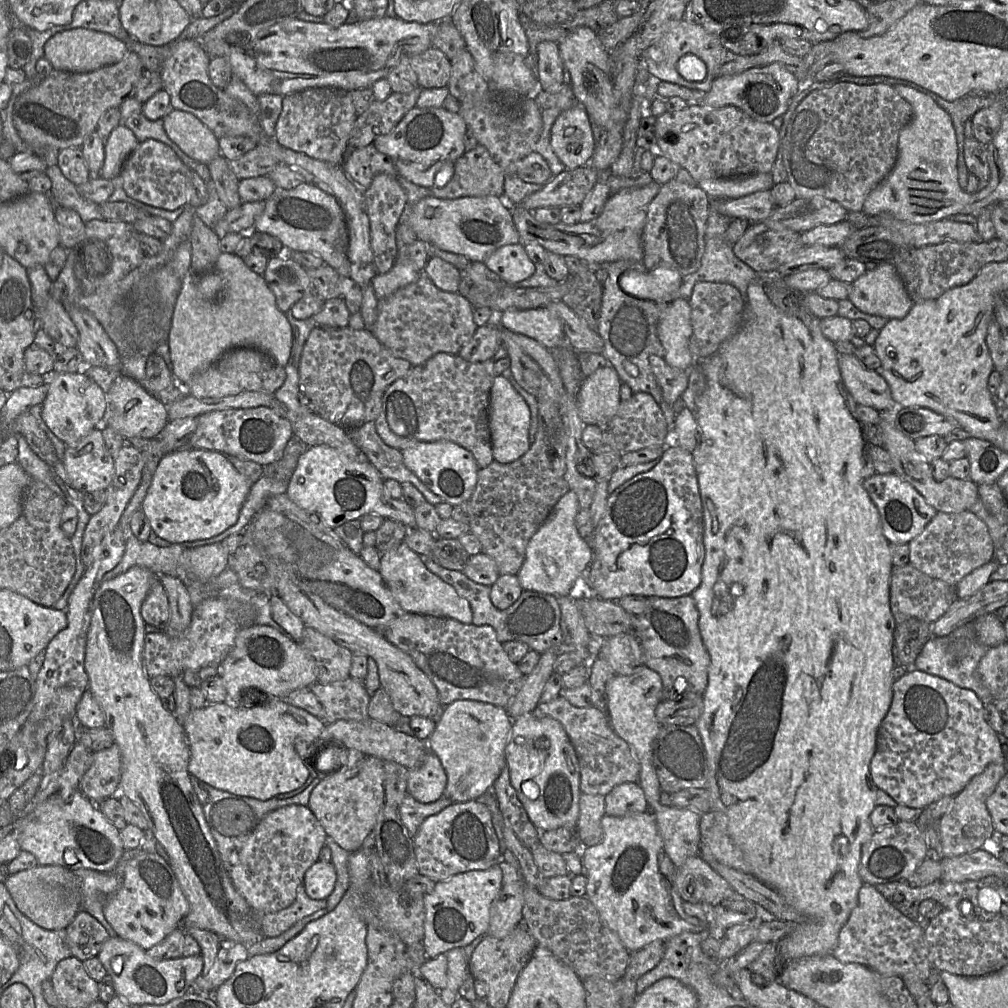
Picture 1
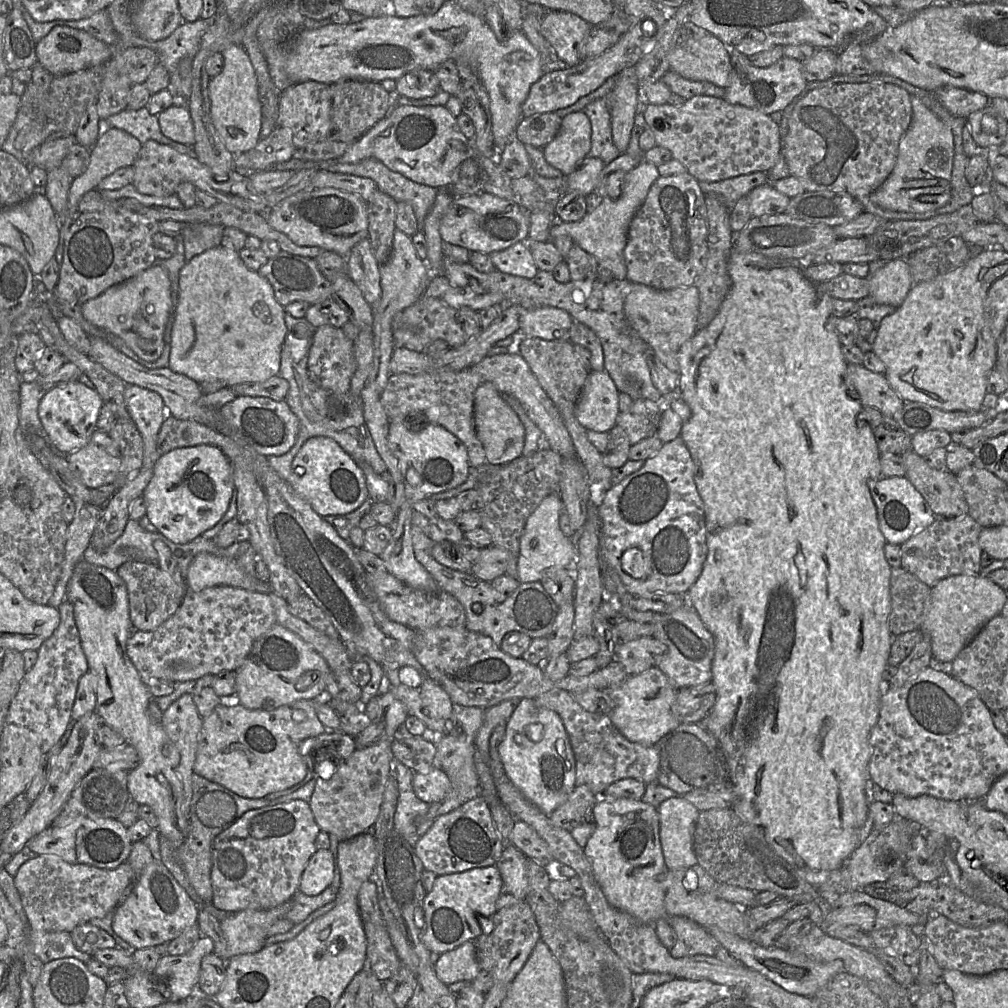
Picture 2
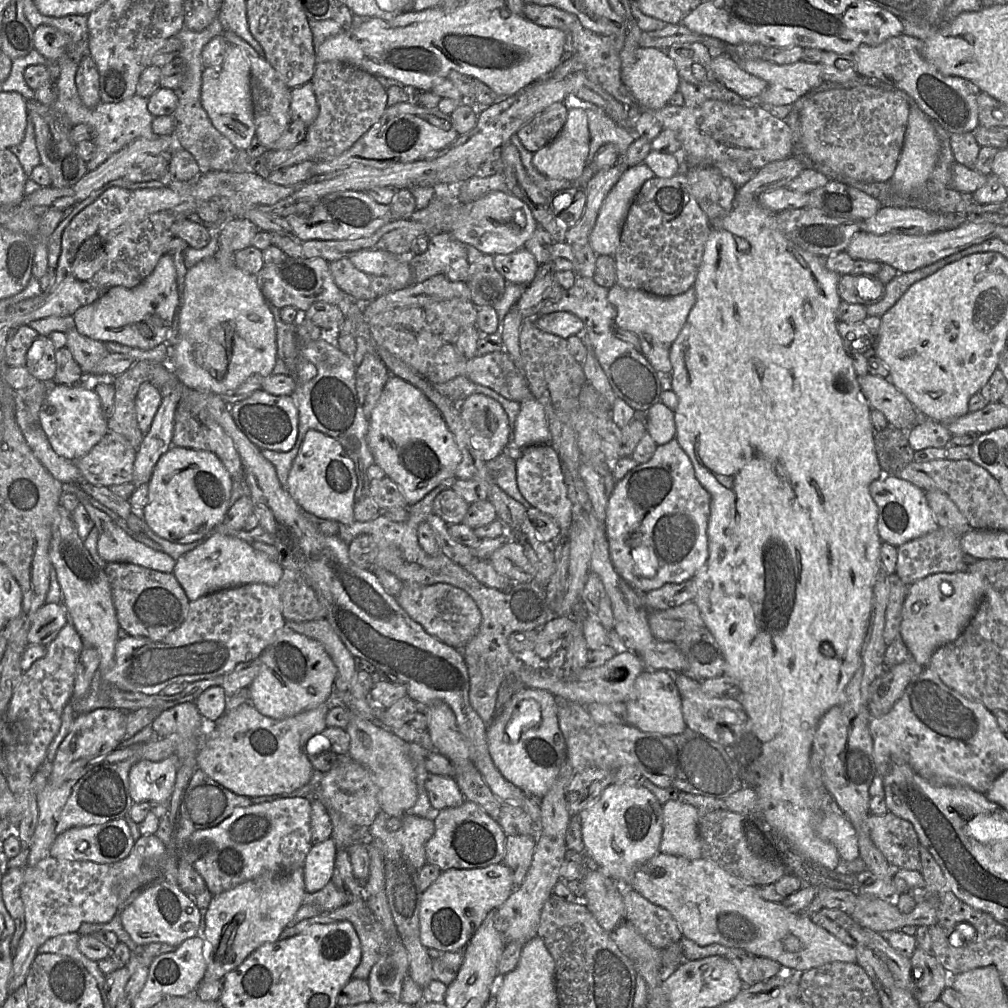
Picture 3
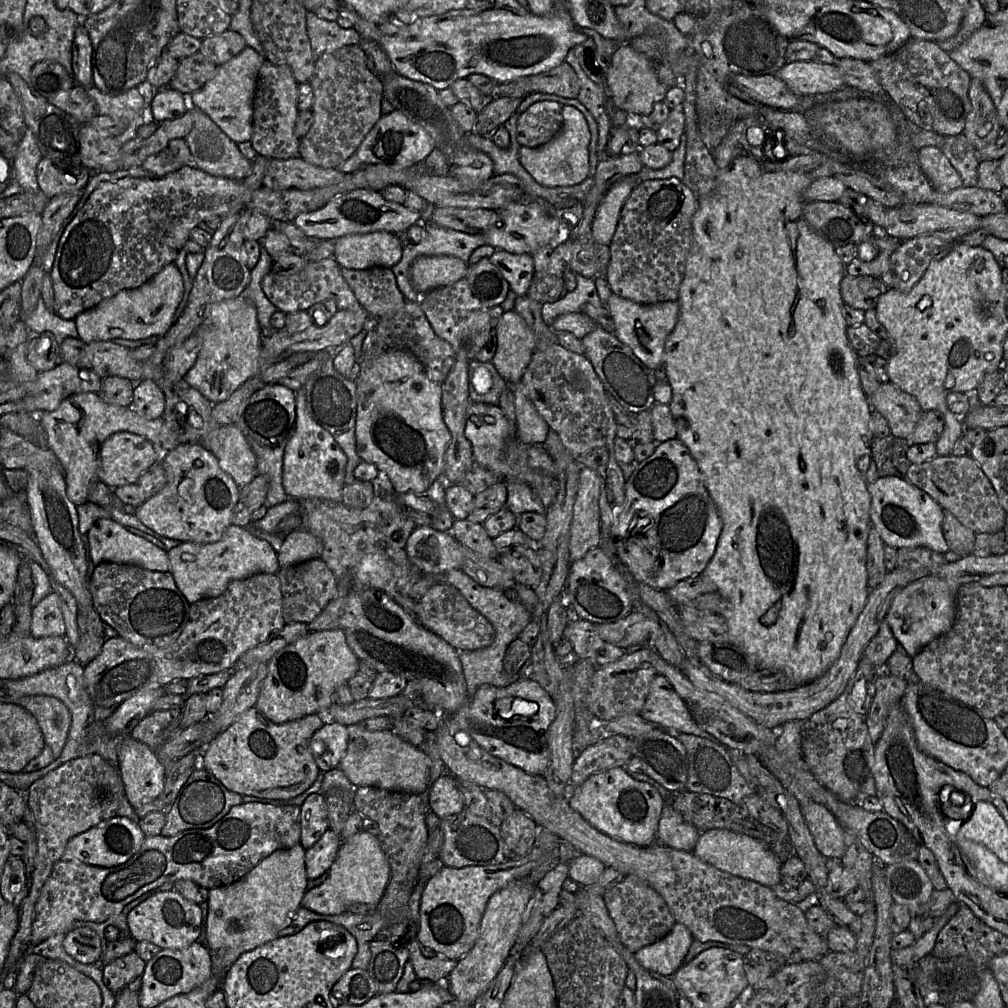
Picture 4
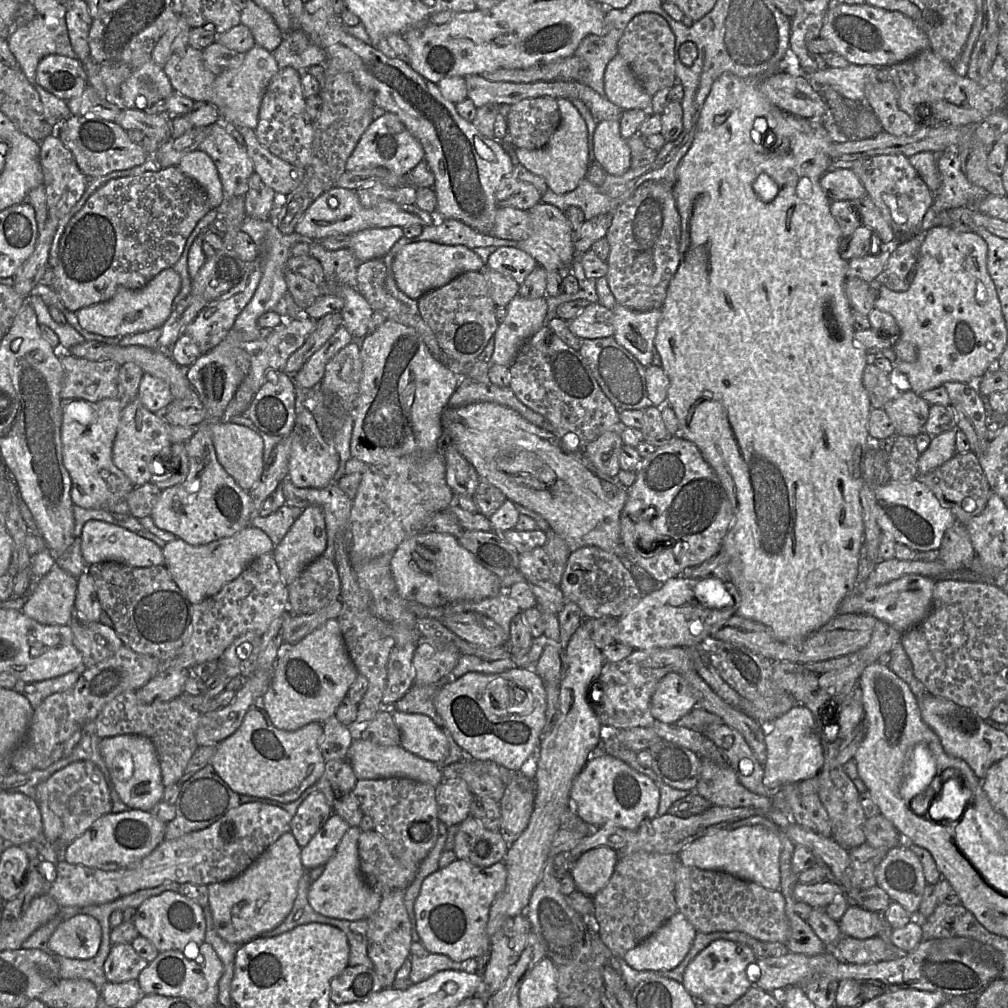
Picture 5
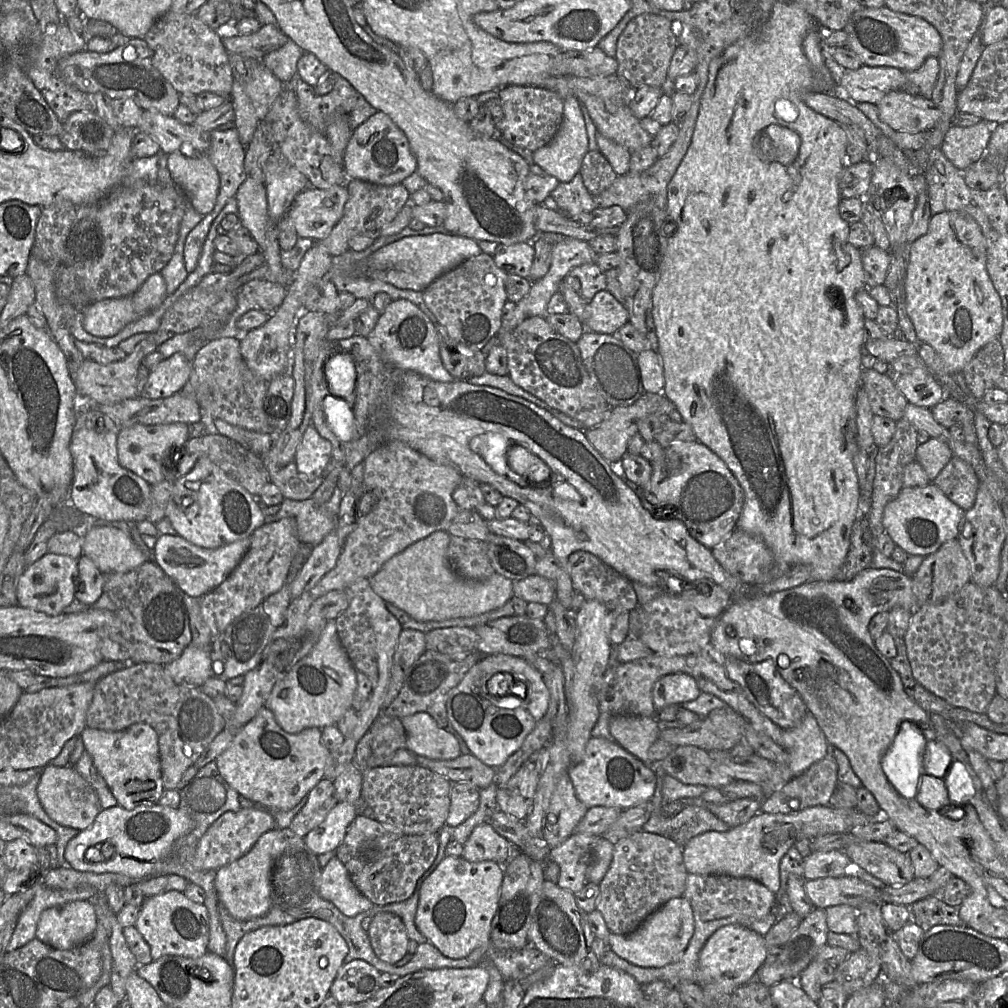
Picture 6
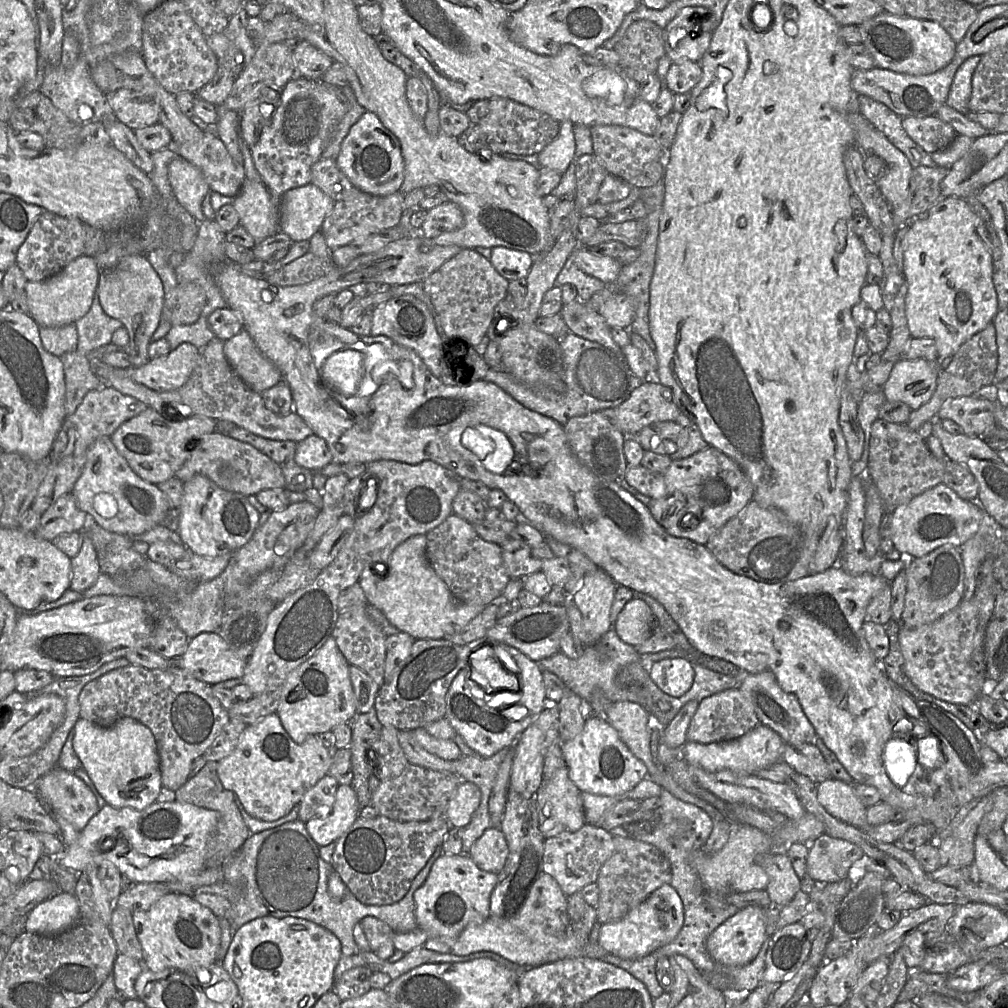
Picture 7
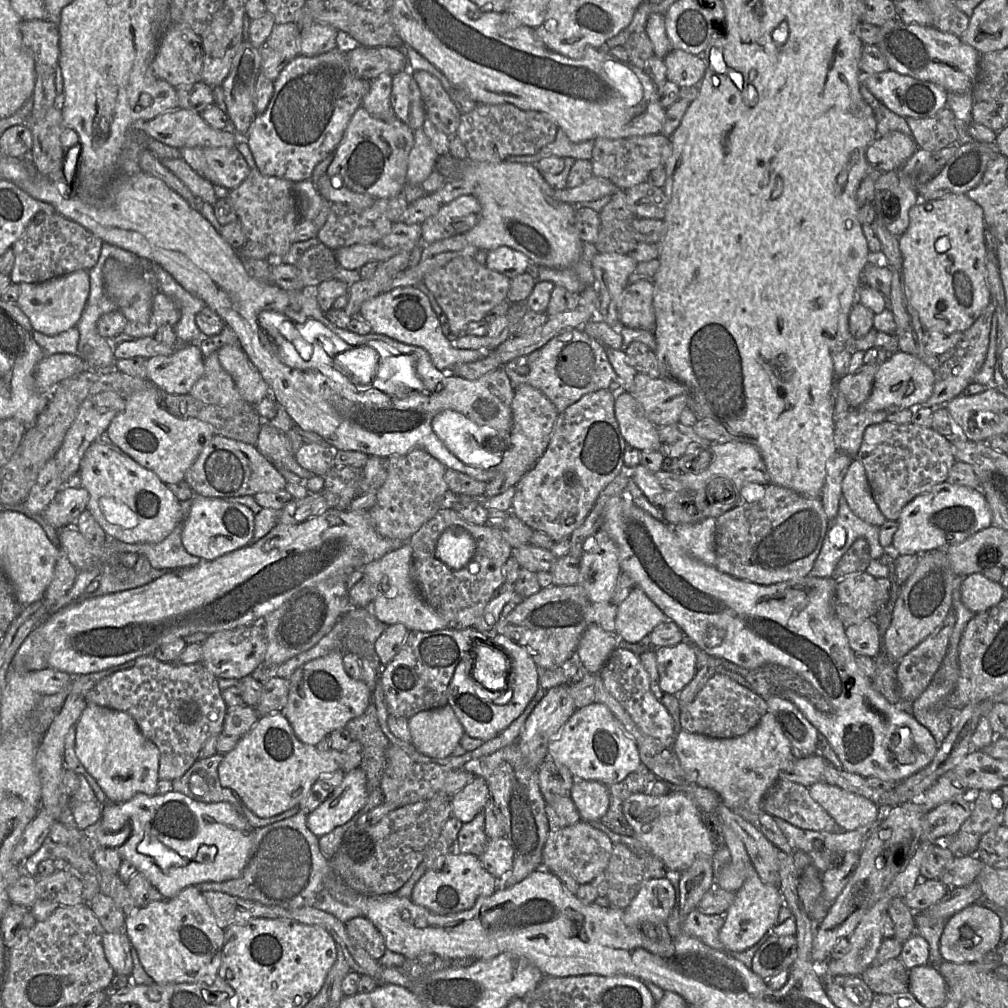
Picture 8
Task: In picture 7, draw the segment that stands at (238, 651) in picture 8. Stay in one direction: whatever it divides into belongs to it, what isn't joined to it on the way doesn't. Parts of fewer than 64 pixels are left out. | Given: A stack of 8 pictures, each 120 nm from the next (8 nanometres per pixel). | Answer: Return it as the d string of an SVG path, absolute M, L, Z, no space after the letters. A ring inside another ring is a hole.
M203 632L189 640L185 652L176 659L179 668L210 685L242 678L248 659L239 657L217 632Z

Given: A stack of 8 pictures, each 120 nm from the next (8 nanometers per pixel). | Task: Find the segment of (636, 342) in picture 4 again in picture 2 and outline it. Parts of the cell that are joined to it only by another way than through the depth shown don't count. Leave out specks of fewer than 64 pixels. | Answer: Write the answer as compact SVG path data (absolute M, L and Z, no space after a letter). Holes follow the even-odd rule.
M632 282L624 301L624 313L631 326L655 351L661 362L671 371L679 372L677 353L697 331L699 292L694 286L658 290Z

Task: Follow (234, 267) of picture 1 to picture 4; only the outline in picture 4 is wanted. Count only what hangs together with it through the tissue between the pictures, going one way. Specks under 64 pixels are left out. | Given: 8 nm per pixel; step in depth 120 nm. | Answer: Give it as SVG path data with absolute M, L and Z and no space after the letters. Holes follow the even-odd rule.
M241 295L212 303L206 308L198 332L203 338L203 345L184 379L209 401L216 404L226 400L257 373L262 338L256 307Z

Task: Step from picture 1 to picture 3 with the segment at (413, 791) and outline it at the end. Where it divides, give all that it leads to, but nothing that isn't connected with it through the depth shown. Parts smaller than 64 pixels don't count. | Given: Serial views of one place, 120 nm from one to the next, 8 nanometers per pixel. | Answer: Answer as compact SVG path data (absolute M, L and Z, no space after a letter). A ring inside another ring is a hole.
M429 774L425 788L430 804L435 811L458 807L465 801L453 777Z

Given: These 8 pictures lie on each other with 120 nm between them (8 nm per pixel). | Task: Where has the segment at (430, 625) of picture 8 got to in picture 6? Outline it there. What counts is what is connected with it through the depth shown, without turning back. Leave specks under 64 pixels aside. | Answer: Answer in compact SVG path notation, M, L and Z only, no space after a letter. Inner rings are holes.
M435 531L392 556L372 577L373 591L385 602L395 605L417 621L442 621L471 617L503 606L513 596L513 582L494 573L486 580L459 576L450 566L447 550L450 535Z

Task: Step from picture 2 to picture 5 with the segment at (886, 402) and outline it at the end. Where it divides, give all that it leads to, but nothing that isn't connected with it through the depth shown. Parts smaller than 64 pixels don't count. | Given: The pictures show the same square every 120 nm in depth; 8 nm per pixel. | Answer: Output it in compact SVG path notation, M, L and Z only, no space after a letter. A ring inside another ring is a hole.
M909 391L889 400L883 407L895 426L895 435L916 436L924 433L930 404L921 396Z

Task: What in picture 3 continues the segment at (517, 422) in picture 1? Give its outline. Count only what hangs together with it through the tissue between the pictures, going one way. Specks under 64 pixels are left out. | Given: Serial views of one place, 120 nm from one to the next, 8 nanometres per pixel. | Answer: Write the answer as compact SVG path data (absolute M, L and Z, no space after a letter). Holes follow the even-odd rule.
M471 394L461 403L460 416L484 461L493 460L511 443L508 415L495 399Z

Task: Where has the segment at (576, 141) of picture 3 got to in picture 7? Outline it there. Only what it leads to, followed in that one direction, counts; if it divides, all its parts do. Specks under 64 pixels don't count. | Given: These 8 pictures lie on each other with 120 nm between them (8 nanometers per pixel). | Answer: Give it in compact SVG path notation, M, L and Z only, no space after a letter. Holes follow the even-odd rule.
M569 121L560 122L557 137L538 153L540 166L563 174L575 159L574 124Z

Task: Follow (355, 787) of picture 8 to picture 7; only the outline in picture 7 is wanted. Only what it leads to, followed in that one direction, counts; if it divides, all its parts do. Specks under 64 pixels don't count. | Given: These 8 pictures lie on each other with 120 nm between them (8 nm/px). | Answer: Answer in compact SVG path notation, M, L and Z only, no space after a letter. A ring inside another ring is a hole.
M339 785L331 812L326 817L309 820L306 828L320 847L326 846L337 842L359 818L360 811L352 785Z

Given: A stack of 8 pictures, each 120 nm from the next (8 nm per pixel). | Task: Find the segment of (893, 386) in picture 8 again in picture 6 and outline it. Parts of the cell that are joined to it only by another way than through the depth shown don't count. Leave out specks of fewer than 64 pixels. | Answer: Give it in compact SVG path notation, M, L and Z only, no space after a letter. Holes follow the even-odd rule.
M915 369L893 381L907 402L916 406L932 408L944 399L941 385L927 370Z

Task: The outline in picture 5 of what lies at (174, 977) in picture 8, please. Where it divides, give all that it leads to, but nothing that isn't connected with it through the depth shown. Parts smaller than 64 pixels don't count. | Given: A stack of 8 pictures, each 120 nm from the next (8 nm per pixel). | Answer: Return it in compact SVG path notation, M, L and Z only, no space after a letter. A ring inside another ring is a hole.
M164 891L145 900L136 910L133 922L139 935L148 939L160 952L184 951L189 944L205 942L203 907L175 891Z

